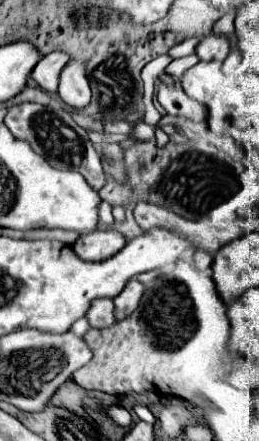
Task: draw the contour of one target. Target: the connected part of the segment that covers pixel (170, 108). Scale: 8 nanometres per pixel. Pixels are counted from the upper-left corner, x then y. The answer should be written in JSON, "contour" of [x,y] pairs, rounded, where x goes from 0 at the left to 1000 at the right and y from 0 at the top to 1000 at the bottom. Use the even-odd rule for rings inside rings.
{"contour":[[[618,190],[610,231],[641,249],[641,259],[718,263],[734,272],[780,272],[788,254],[795,254],[795,245],[780,236],[764,236],[757,227],[741,227],[734,218],[710,213],[710,204],[703,204],[695,190],[672,190],[656,200],[633,195],[633,190]]]}

